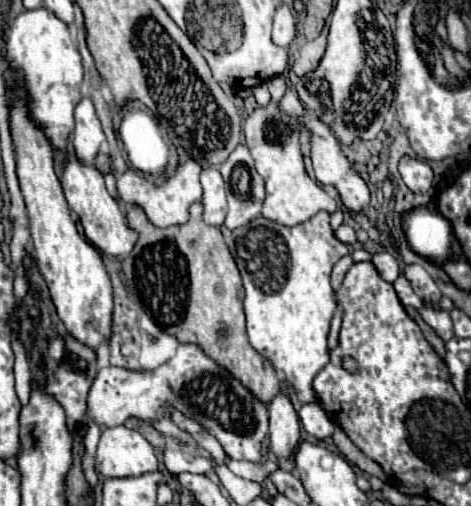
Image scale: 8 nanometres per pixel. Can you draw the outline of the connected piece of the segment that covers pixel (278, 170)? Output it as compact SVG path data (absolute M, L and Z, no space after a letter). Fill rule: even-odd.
M284 76L268 78L264 84L272 94L272 104L268 108L256 108L244 122L246 146L250 148L258 174L266 182L266 200L262 206L262 216L284 226L296 226L320 210L326 210L332 214L336 210L336 200L330 198L304 170L298 126L276 110L276 102L286 92Z

